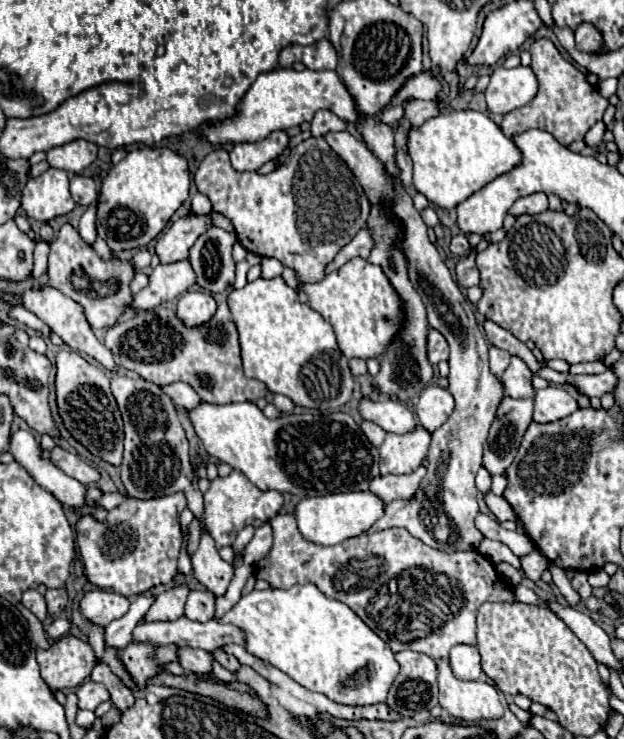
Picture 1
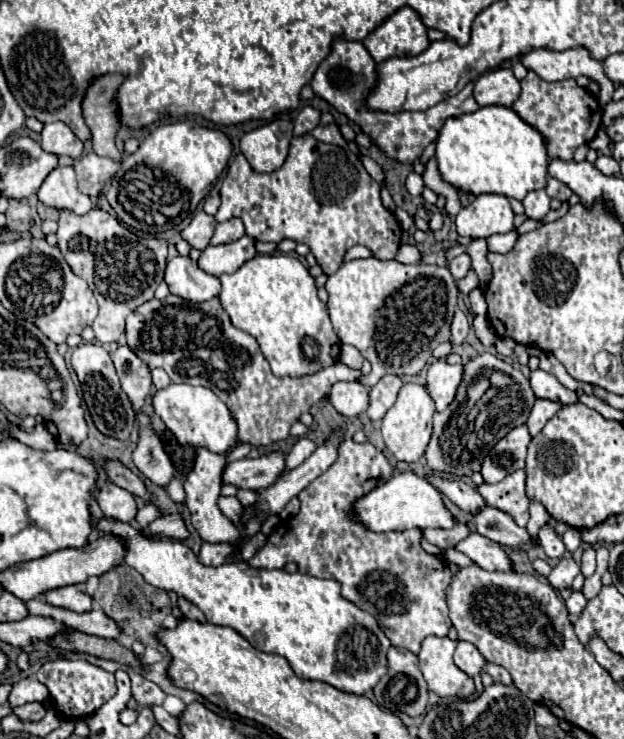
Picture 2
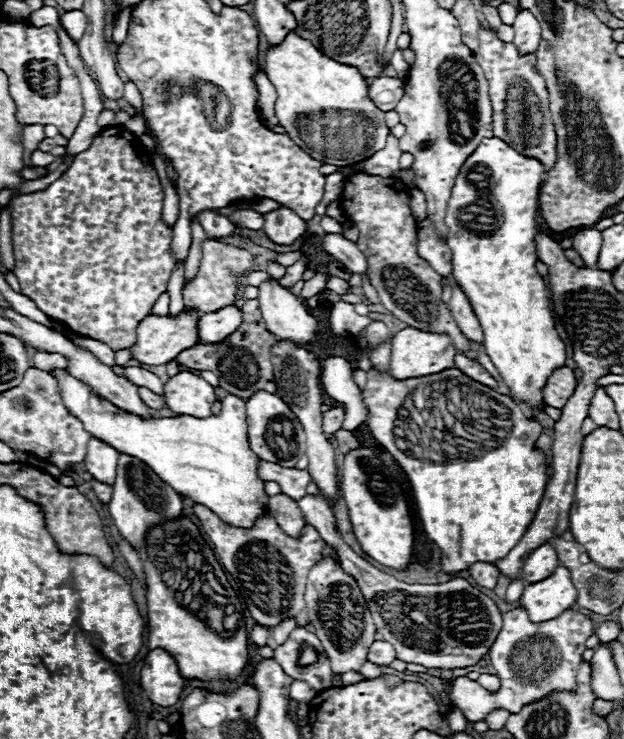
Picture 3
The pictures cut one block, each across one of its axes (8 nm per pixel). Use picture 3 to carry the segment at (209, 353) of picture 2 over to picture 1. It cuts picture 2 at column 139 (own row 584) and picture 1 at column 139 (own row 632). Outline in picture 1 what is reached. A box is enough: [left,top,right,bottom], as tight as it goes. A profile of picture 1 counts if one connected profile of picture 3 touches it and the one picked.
[106,302,268,404]

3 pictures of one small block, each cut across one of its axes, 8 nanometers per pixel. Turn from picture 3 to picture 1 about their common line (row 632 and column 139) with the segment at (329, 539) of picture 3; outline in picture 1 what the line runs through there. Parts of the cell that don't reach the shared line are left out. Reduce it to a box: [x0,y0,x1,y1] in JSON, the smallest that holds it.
[112,374,204,516]

